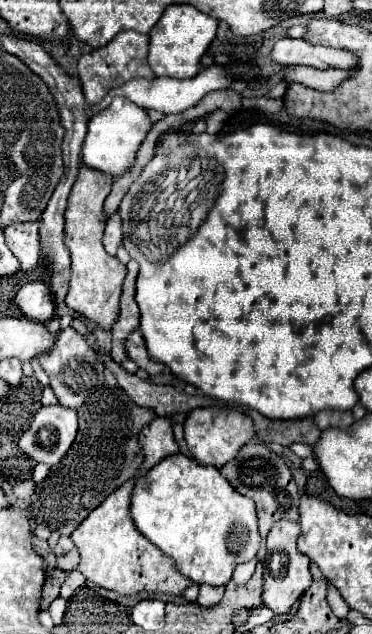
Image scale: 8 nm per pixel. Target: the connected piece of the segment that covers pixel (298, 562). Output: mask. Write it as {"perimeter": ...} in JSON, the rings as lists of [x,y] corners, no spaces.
{"perimeter":[[[279,520],[267,534],[267,556],[263,560],[263,600],[265,606],[275,612],[275,616],[287,616],[293,602],[311,586],[309,558],[297,550],[297,536],[301,532],[299,522]]]}

